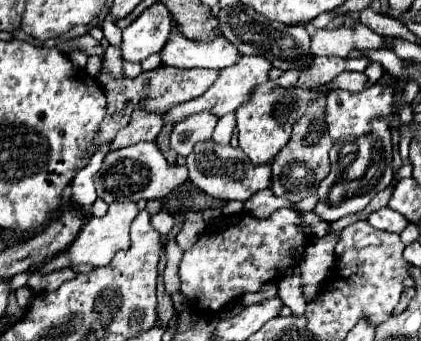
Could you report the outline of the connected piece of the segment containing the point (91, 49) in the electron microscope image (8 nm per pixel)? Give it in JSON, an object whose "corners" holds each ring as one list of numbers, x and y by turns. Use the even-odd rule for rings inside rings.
{"corners":[[89,34,79,36,79,38,71,38,71,40,63,42,63,44,59,44,59,50,63,50,65,54,68,54,71,48,81,48,87,56,99,56,99,58,103,58,103,54,105,54,105,50,101,48,101,44,95,38,91,38]]}

